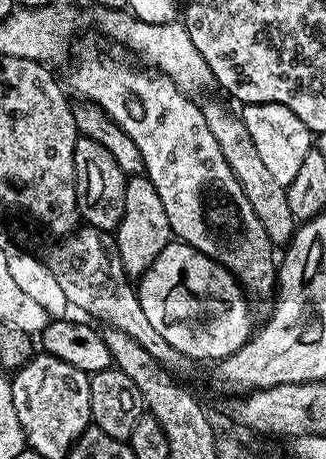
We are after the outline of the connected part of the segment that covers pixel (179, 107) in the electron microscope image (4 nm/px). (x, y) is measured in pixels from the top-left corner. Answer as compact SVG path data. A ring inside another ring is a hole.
M90 52L75 62L64 84L71 97L78 96L74 98L100 106L100 110L104 110L104 114L108 114L108 118L112 118L112 122L116 122L116 126L136 142L145 175L149 176L152 186L156 186L160 202L164 202L164 214L168 214L171 233L181 243L200 250L200 254L227 268L241 284L243 292L269 301L276 292L275 245L271 244L264 230L264 222L256 218L256 210L252 210L240 182L232 174L232 168L224 162L224 154L220 154L220 146L216 138L212 138L208 122L204 122L202 104L180 91L162 73L137 67L133 68L122 60L113 60L102 52Z

